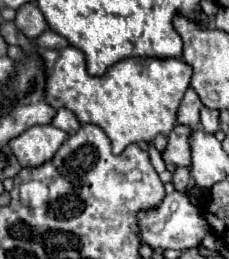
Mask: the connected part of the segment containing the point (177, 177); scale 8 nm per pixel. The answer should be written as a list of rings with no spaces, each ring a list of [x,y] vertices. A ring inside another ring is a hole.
[[[176,168],[172,172],[172,184],[174,184],[174,188],[178,192],[186,192],[190,180],[192,180],[192,176],[190,176],[190,170],[188,168]]]

